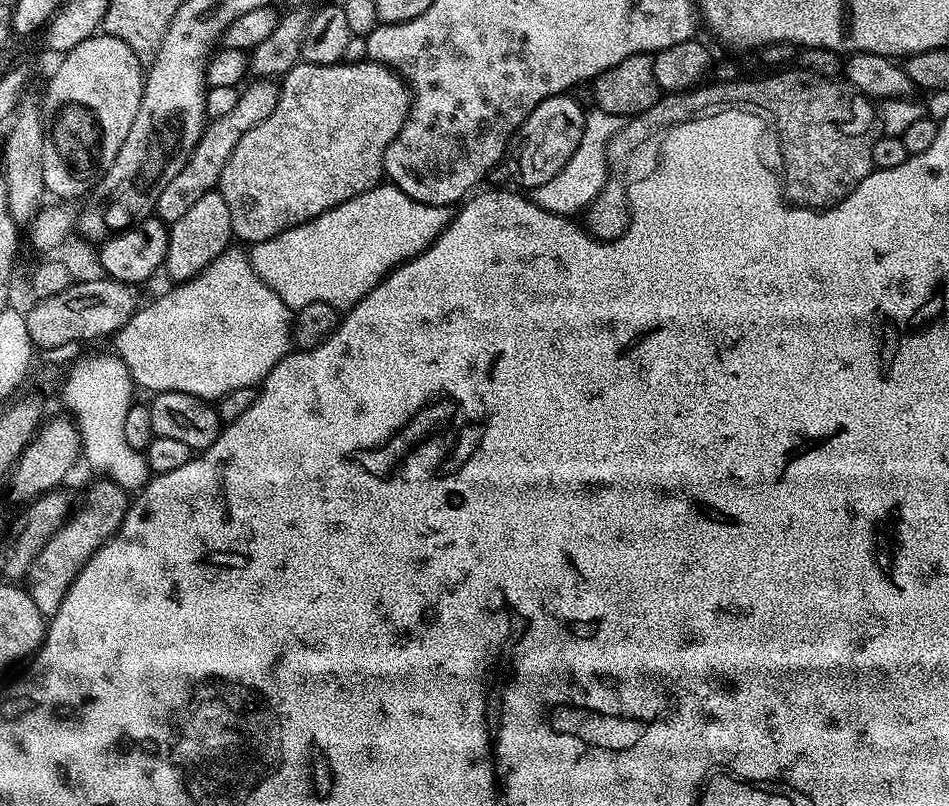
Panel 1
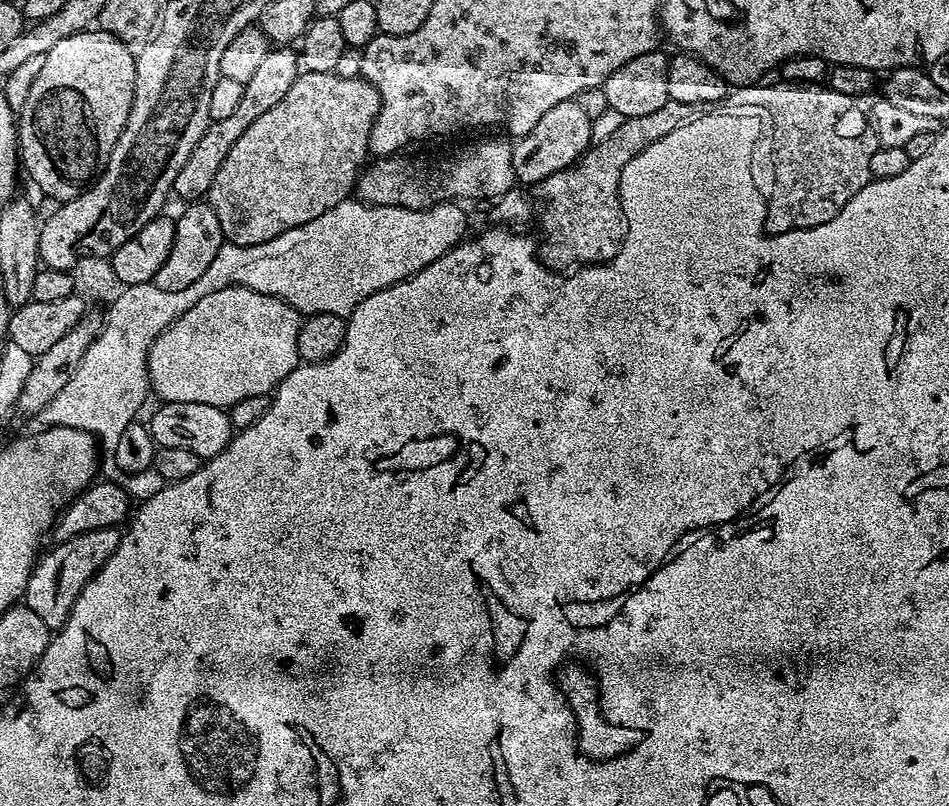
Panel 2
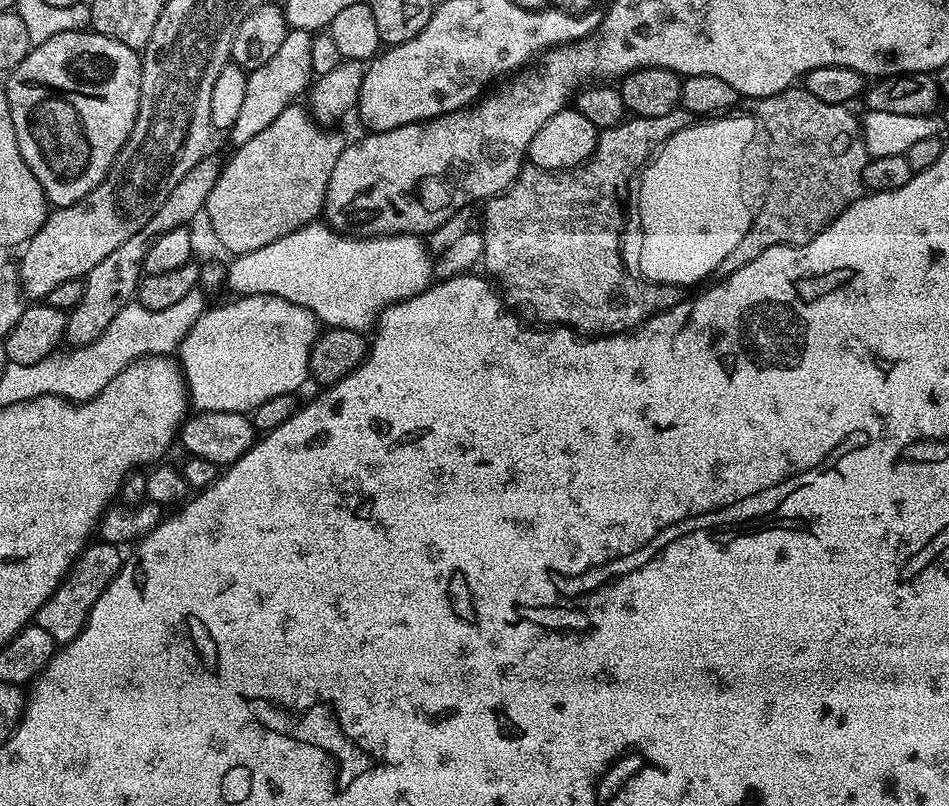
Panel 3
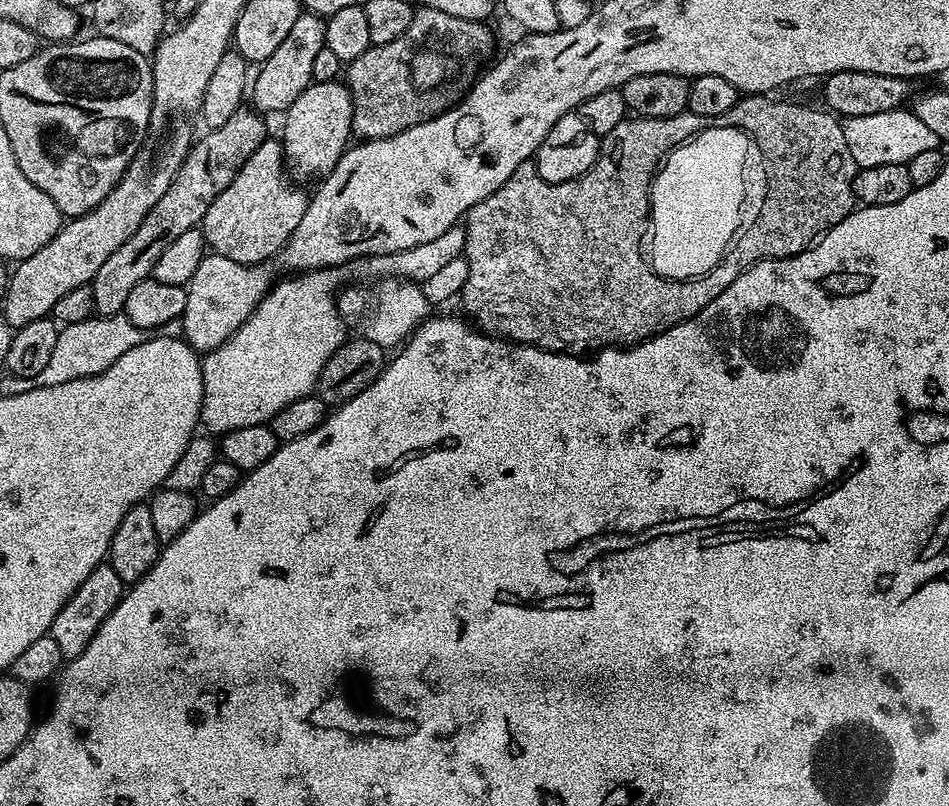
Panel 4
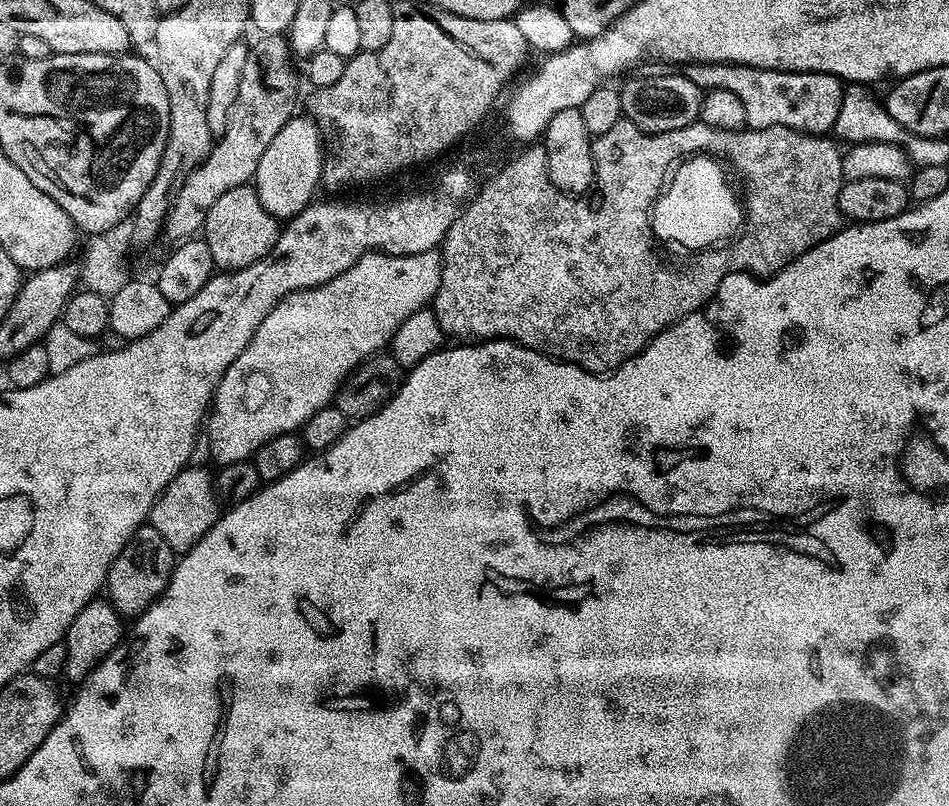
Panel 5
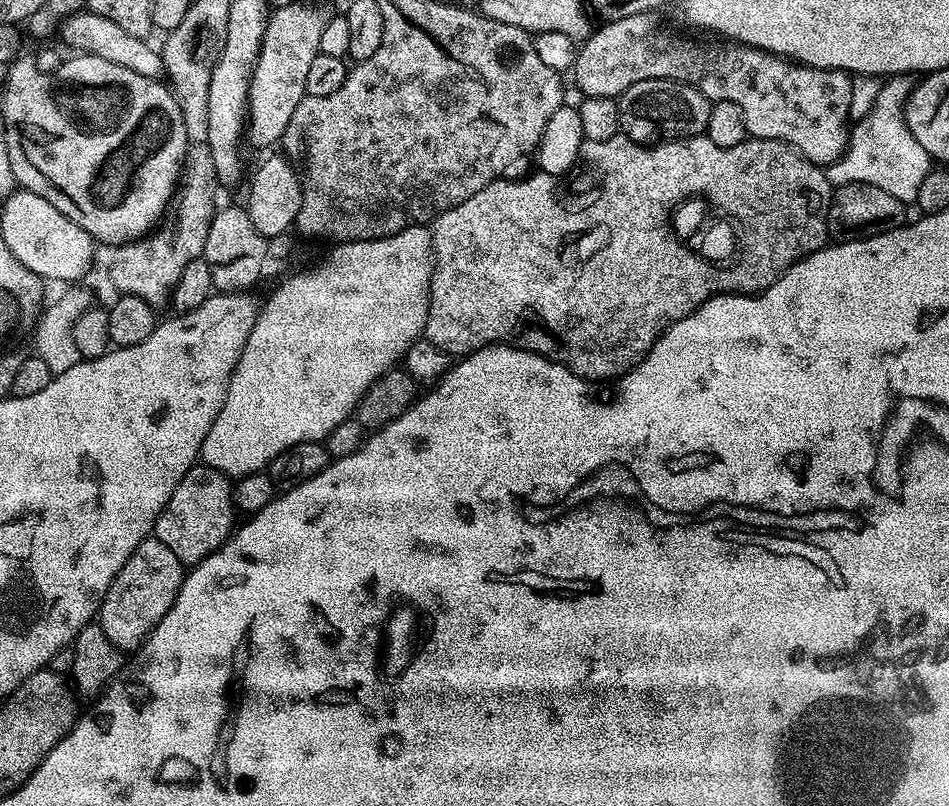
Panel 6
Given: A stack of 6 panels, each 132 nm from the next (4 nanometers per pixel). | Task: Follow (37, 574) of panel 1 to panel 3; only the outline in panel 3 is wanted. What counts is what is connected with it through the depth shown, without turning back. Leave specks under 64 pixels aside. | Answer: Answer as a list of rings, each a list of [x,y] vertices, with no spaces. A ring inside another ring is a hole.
[[[89,543],[80,557],[72,563],[72,569],[56,587],[51,598],[36,611],[34,624],[46,630],[57,646],[68,644],[80,636],[80,631],[86,626],[94,602],[102,598],[102,594],[110,586],[110,582],[114,582],[114,578],[124,565],[126,556],[125,553],[120,552],[122,552],[121,549],[115,544]]]

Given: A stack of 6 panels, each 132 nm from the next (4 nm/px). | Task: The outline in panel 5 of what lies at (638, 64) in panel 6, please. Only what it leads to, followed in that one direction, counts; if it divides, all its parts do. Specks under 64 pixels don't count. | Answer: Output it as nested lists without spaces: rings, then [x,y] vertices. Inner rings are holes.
[[[690,64],[687,65],[686,74],[701,90],[731,90],[737,98],[742,98],[749,128],[786,126],[799,132],[809,132],[812,136],[822,136],[835,129],[845,90],[840,77],[831,76],[828,72],[779,72],[769,68],[751,68],[745,64]]]

